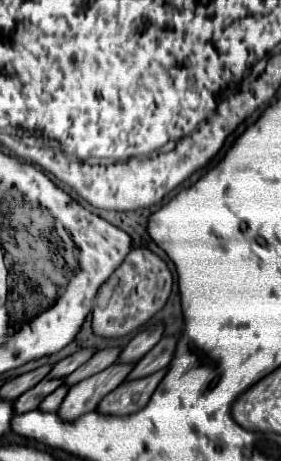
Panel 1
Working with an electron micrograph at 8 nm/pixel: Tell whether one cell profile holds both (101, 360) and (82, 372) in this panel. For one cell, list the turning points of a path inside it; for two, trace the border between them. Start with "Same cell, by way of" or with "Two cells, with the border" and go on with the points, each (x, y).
Same cell, by way of (91, 367)

